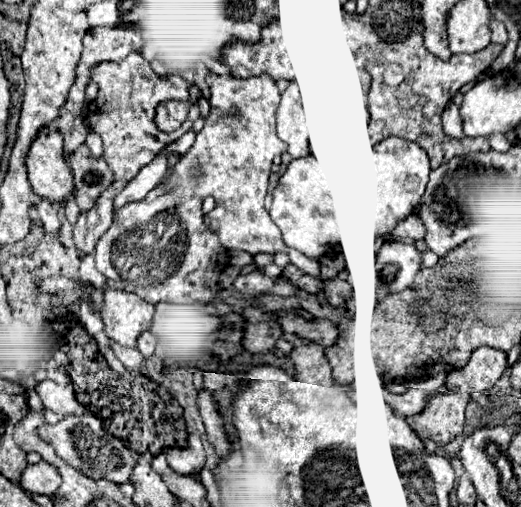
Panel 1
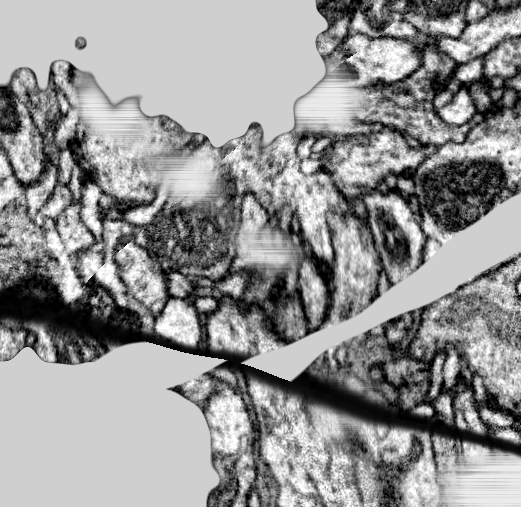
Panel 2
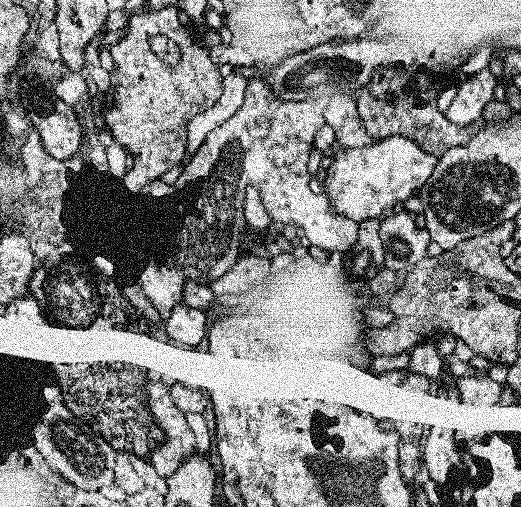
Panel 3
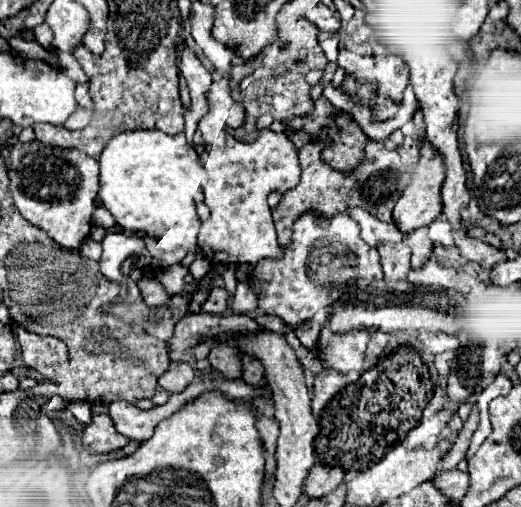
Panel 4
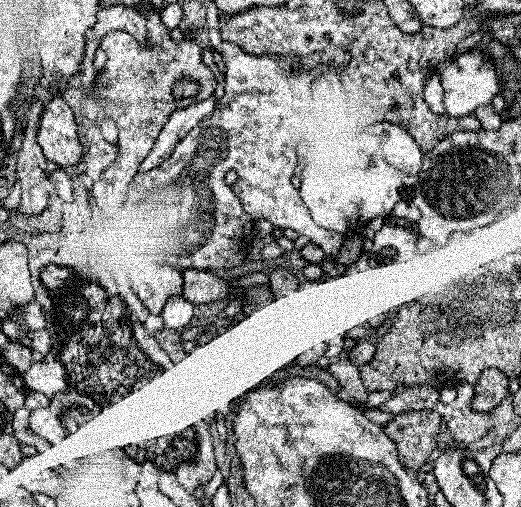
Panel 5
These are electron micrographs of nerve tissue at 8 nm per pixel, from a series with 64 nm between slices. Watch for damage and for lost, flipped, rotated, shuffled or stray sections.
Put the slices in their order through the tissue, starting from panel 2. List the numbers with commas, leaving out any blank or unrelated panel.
2, 3, 5, 1, 4

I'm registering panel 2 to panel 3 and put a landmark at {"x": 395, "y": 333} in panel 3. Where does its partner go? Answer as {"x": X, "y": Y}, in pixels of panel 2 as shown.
{"x": 409, "y": 384}

